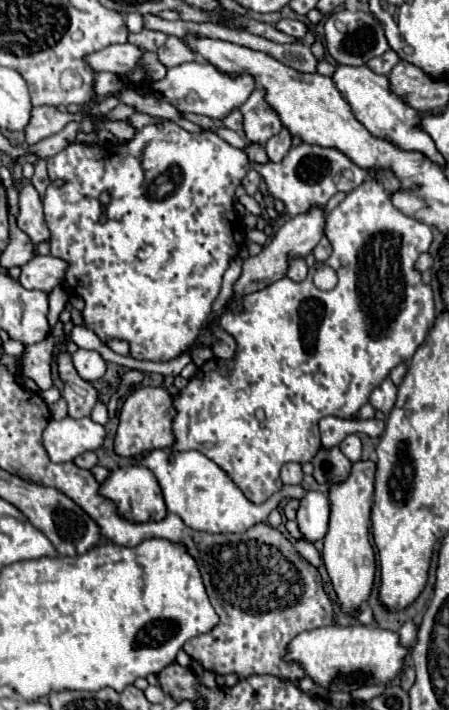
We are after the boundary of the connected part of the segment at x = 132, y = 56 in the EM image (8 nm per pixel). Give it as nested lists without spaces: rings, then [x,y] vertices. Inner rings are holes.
[[[112,44],[100,52],[94,52],[88,56],[88,64],[96,70],[96,72],[116,72],[116,74],[128,74],[132,68],[136,68],[136,64],[140,62],[140,56],[146,50],[136,46],[136,44]]]

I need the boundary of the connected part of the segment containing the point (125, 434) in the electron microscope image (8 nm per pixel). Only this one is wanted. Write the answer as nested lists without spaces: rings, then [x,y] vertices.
[[[138,386],[134,388],[120,410],[120,424],[116,430],[114,438],[114,452],[118,456],[126,458],[136,458],[150,454],[152,450],[166,450],[174,444],[174,434],[172,434],[172,420],[174,420],[174,406],[172,406],[172,396],[164,388],[154,388],[154,386]]]

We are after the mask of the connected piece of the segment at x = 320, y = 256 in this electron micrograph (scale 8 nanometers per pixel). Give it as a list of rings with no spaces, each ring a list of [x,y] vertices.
[[[324,236],[324,238],[318,242],[318,246],[314,248],[314,256],[316,256],[318,262],[324,262],[324,260],[330,256],[330,252],[332,252],[332,246],[330,246],[328,238]]]

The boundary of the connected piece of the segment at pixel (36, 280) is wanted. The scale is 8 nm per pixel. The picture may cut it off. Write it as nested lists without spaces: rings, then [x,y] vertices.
[[[36,254],[28,264],[22,266],[22,274],[20,274],[20,284],[28,290],[36,288],[42,292],[52,292],[56,286],[60,286],[64,282],[64,272],[68,270],[68,264],[64,264],[64,260],[48,254]]]

